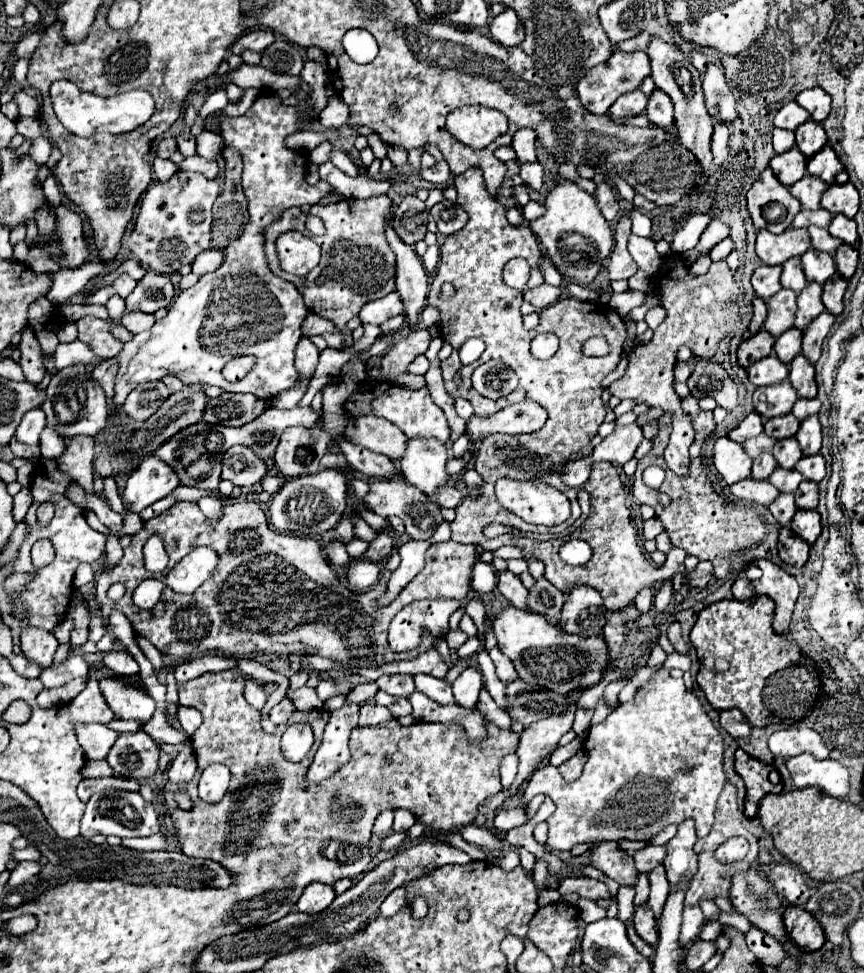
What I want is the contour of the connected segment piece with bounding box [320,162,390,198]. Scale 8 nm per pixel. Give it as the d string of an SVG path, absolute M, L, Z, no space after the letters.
M324 162L320 166L320 180L332 184L344 198L370 198L378 194L386 194L390 184L384 180L374 180L368 176L348 176L338 170L332 162Z

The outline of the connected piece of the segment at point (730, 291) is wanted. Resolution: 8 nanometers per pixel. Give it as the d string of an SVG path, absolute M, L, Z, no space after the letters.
M668 258L664 260L662 268L656 276L655 289L660 296L660 306L666 310L666 320L654 330L654 338L642 346L636 346L628 354L628 368L626 374L610 384L610 394L622 398L632 398L638 404L648 406L660 406L664 412L672 412L672 434L670 442L664 450L664 458L668 468L678 476L688 476L690 472L690 454L688 448L694 440L694 428L690 424L690 416L682 412L680 408L680 396L672 388L672 370L674 370L674 358L676 350L686 344L692 348L692 352L700 358L710 360L716 350L718 342L736 326L740 320L740 312L736 306L736 298L740 296L740 288L734 282L734 272L728 268L728 264L714 262L710 270L704 276L690 276L688 268L682 264L680 258Z

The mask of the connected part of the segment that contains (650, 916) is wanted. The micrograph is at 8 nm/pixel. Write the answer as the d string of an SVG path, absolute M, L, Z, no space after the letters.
M638 906L632 920L634 920L634 928L636 928L638 936L640 936L646 944L656 946L658 928L656 928L656 918L654 918L654 912L650 910L650 906Z

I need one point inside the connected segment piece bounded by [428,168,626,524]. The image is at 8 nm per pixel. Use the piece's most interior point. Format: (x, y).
(568, 386)

